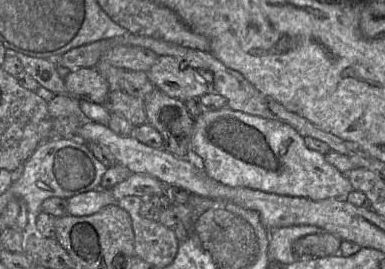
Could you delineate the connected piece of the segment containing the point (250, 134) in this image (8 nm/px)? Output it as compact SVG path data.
M229 107L205 111L195 118L191 133L191 151L200 157L202 167L211 178L230 187L247 187L312 200L346 199L354 190L347 174L327 162L324 154L309 149L305 145L304 137L291 126Z

